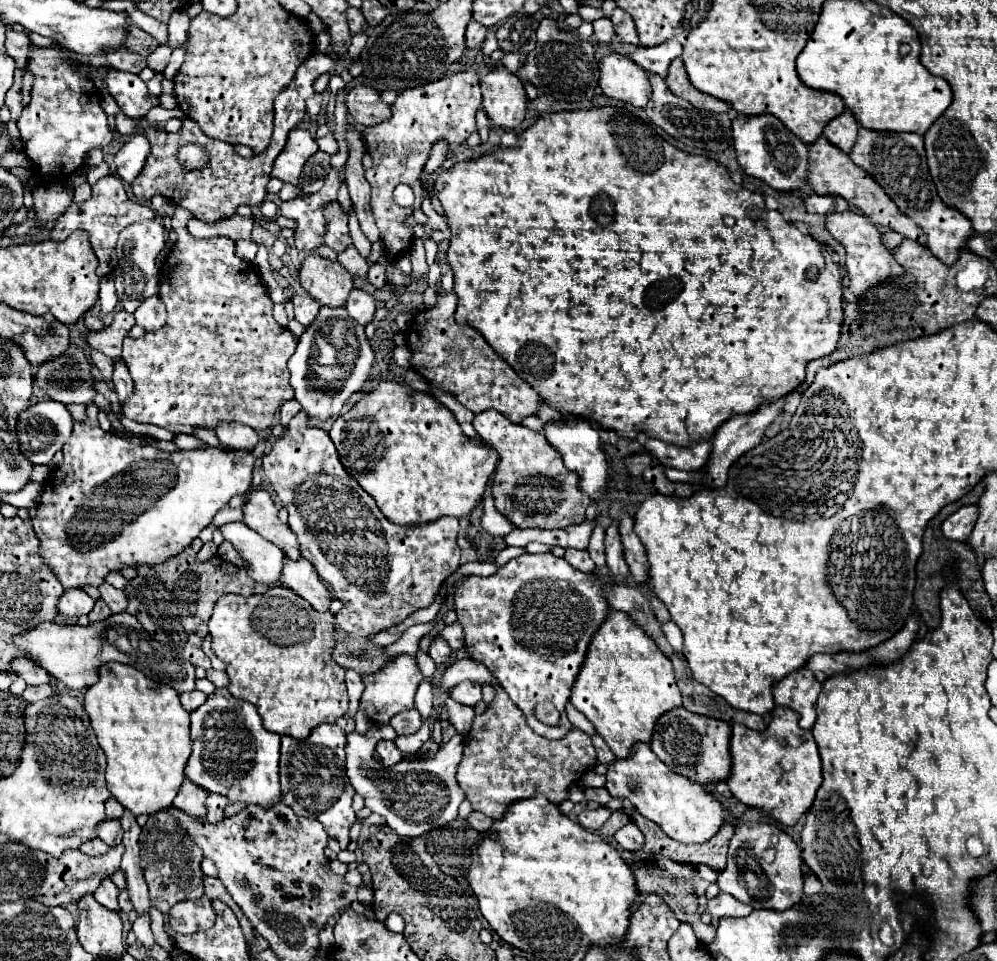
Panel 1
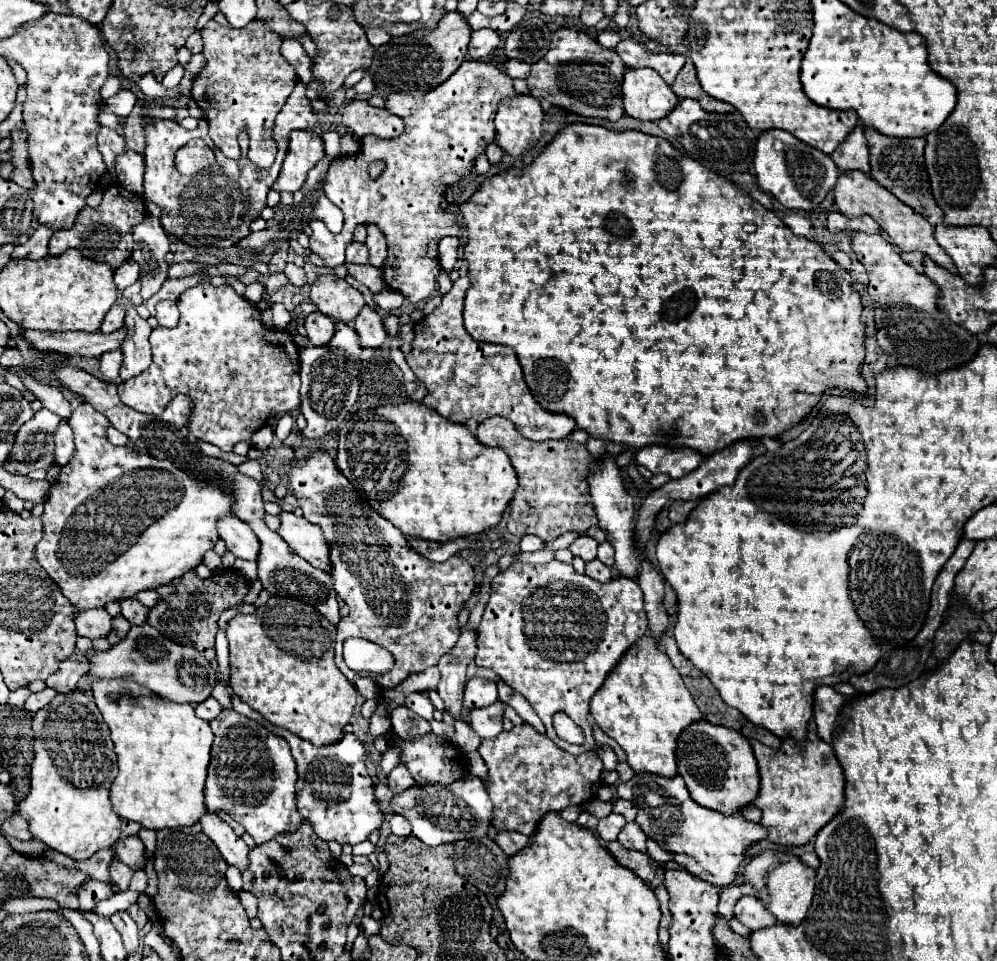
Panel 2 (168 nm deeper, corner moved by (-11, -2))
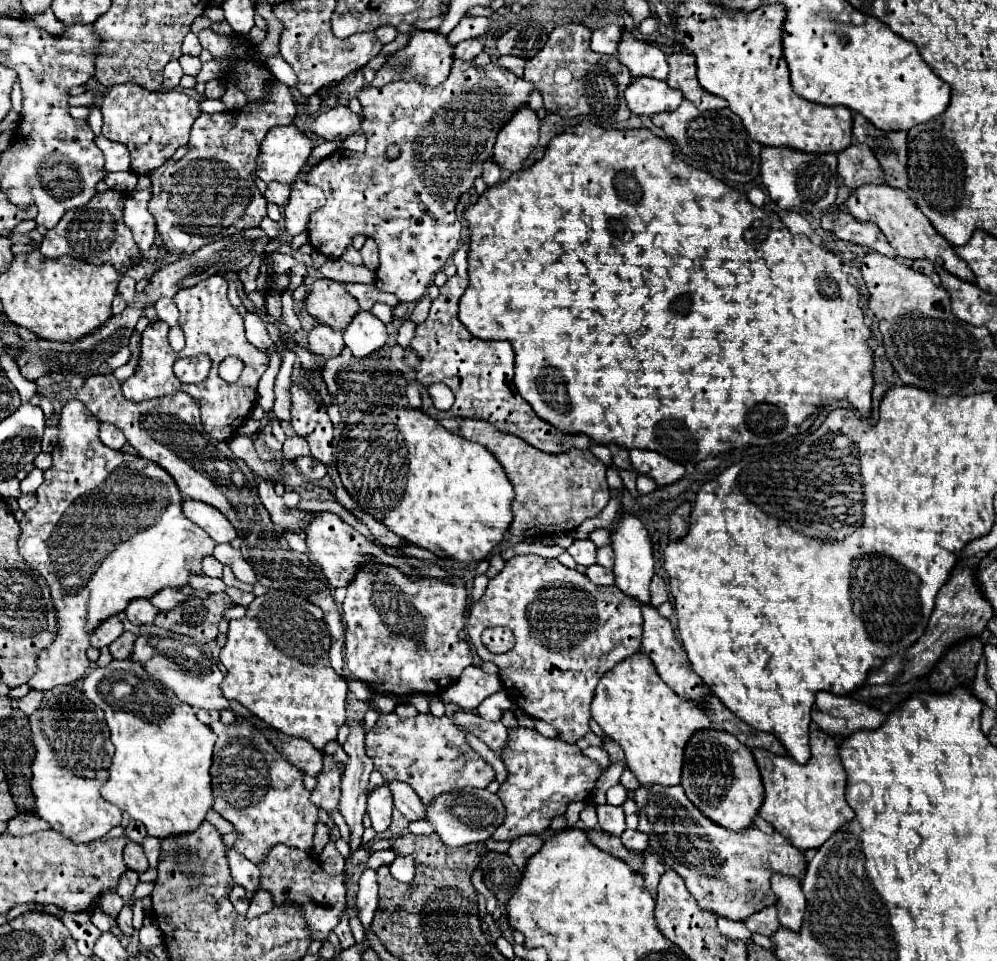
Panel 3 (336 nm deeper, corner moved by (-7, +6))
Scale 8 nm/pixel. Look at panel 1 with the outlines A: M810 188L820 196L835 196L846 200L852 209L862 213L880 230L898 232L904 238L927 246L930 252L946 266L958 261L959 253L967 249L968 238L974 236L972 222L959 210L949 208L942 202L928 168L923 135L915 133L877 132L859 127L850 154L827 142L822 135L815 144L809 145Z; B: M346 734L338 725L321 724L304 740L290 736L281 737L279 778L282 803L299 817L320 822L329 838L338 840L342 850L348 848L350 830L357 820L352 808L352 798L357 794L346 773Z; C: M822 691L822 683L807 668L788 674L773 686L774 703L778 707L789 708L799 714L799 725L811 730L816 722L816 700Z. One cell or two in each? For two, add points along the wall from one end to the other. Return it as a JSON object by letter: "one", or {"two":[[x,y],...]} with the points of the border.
{"A":{"two":[[849,154],[849,157],[877,183],[899,210],[905,213],[922,230],[927,245]]},"B":"one","C":"one"}

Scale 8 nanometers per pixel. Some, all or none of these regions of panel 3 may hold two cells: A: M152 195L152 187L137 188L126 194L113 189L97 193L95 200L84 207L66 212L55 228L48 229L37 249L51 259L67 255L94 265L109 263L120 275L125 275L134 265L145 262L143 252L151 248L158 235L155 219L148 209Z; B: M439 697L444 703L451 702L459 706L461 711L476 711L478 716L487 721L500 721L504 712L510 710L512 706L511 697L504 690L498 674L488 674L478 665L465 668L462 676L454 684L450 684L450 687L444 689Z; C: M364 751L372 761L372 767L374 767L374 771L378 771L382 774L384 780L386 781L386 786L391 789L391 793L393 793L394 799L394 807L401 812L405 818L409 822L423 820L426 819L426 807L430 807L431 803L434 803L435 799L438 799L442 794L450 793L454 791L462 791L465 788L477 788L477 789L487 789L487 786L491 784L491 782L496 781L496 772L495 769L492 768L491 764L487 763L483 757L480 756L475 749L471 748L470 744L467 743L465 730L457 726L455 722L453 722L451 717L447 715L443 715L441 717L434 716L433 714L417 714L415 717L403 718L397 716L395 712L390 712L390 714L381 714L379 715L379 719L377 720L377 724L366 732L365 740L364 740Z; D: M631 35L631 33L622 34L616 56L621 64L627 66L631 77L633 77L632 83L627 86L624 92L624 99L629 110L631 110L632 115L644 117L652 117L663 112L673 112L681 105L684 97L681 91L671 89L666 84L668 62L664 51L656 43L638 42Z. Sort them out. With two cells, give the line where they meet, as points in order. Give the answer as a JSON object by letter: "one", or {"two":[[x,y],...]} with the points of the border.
{"A":{"two":[[125,194],[121,207],[122,222],[130,230],[134,241],[142,252]]},"B":{"two":[[503,689],[489,695],[476,710]]},"C":{"two":[[386,783],[390,781],[405,783],[426,806]]},"D":{"two":[[633,79],[647,76],[665,81]]}}

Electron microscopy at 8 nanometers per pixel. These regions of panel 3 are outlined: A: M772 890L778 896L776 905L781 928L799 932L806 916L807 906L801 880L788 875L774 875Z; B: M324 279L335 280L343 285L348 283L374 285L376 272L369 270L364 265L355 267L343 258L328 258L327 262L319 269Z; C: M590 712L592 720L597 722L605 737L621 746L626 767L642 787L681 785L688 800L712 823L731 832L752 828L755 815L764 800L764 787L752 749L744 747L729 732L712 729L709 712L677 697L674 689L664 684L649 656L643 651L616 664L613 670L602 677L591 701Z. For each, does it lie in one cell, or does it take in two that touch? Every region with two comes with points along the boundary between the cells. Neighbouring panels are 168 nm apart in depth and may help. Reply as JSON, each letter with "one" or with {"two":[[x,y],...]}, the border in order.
{"A":"one","B":"one","C":{"two":[[711,729],[697,731],[686,742],[680,784]]}}

